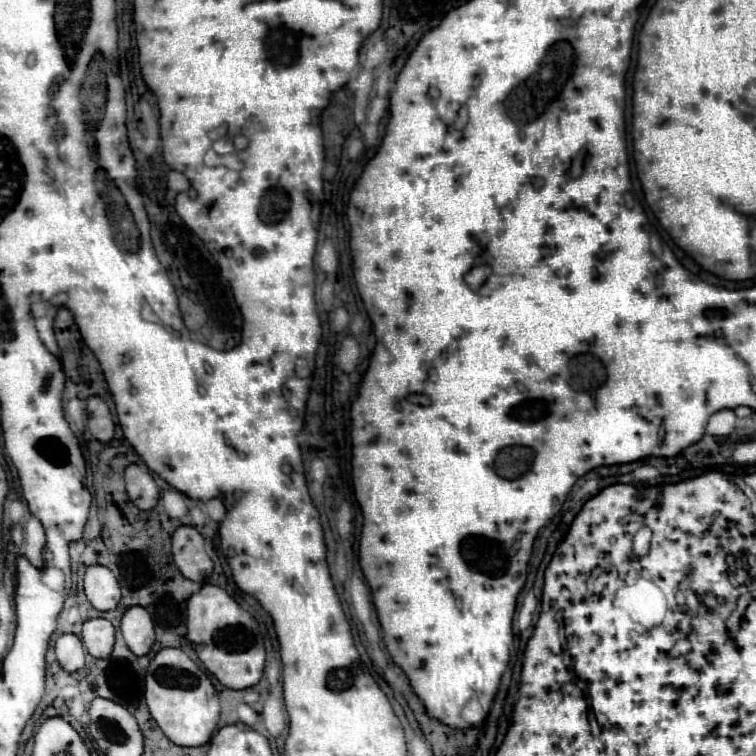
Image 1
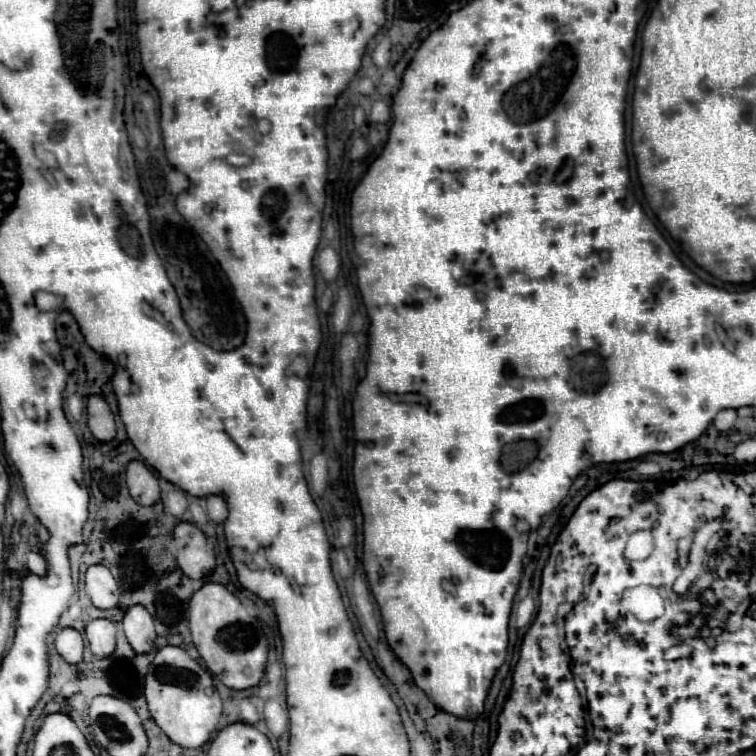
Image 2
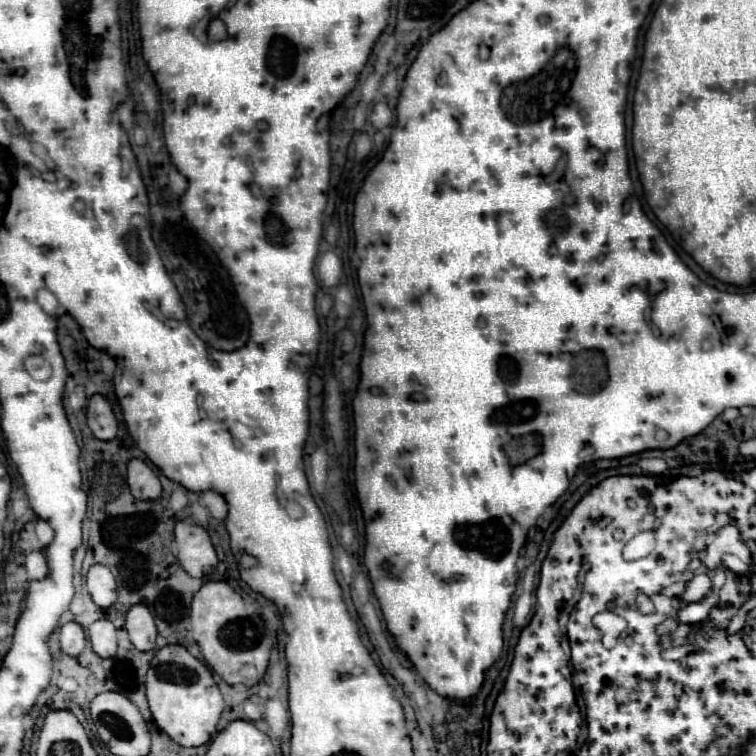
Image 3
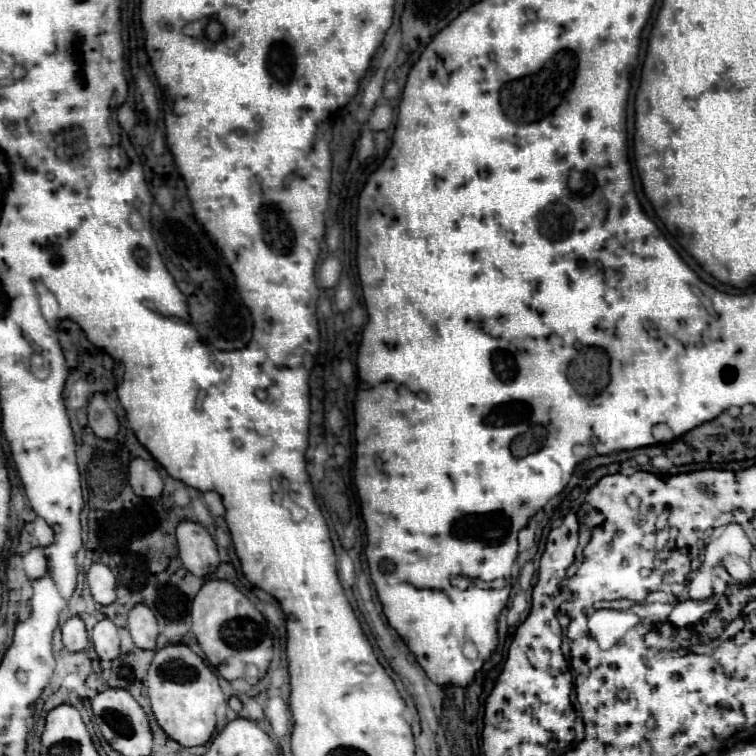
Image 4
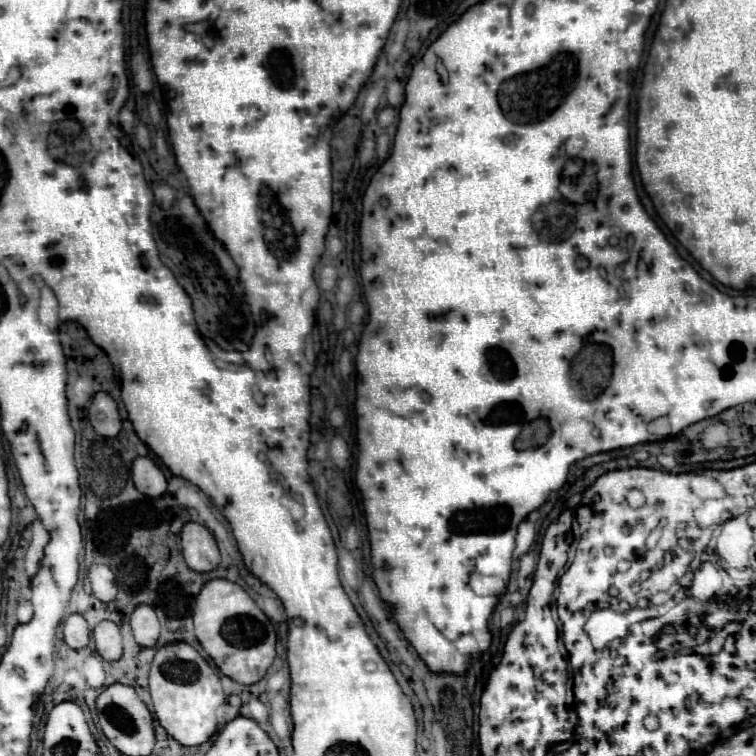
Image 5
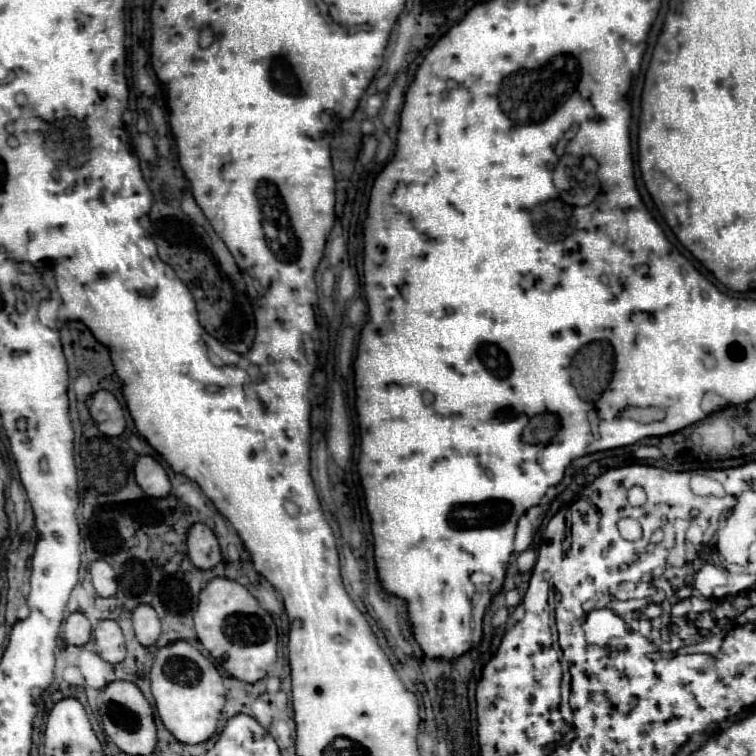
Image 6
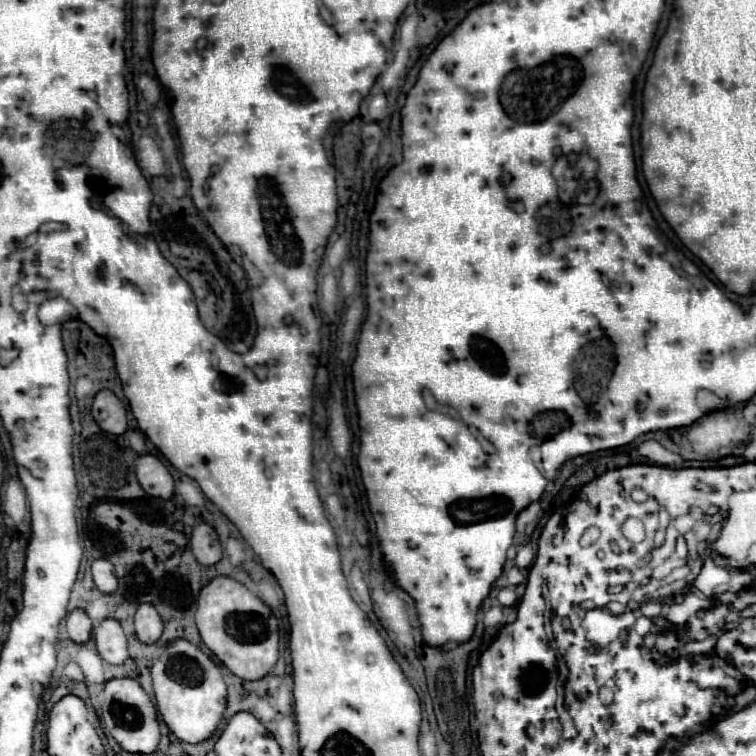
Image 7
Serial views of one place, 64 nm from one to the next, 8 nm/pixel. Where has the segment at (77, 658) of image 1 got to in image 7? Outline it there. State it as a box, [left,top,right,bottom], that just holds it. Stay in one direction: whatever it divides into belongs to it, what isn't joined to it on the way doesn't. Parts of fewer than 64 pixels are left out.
[66,608,92,644]

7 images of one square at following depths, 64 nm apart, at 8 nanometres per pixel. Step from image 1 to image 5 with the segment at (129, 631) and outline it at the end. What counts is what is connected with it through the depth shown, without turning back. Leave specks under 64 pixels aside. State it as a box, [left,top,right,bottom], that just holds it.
[130,604,160,648]

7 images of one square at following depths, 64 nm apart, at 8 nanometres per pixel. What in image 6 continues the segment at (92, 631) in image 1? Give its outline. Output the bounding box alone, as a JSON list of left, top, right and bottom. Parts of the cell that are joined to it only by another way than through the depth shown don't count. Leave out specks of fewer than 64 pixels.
[94,620,126,664]

